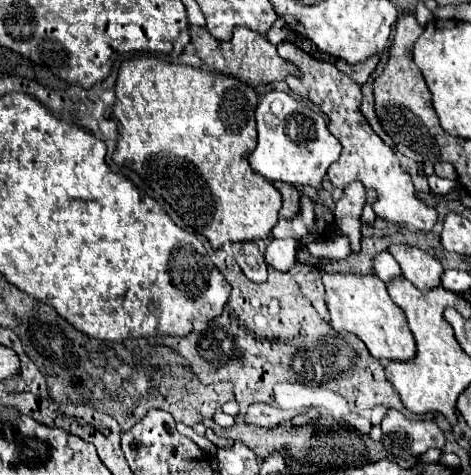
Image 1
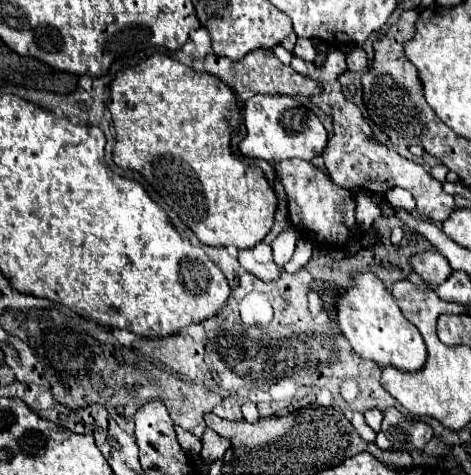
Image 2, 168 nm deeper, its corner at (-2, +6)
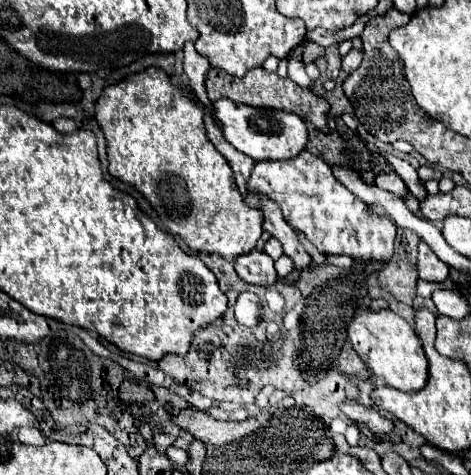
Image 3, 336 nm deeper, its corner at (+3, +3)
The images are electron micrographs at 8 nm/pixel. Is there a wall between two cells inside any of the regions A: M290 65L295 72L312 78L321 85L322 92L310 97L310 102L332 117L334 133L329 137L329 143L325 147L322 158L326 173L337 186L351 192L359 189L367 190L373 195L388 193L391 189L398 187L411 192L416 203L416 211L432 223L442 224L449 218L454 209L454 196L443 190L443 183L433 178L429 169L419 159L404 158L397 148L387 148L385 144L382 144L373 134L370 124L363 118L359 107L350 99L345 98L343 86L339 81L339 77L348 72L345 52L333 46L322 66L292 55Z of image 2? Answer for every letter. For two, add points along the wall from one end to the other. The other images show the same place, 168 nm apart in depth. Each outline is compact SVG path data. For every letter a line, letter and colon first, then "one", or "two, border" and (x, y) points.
A: one

